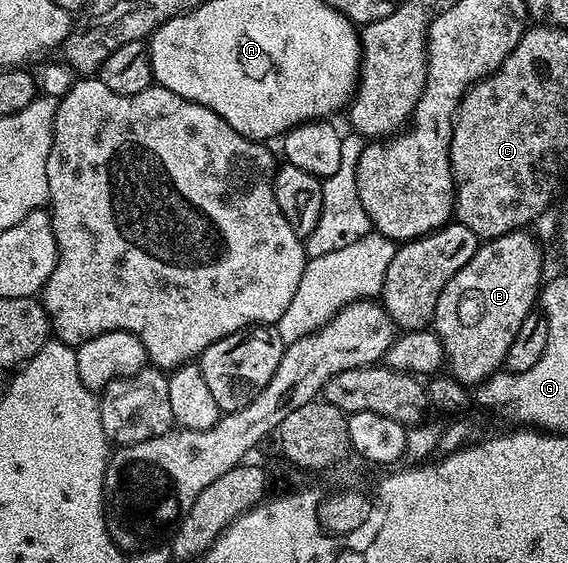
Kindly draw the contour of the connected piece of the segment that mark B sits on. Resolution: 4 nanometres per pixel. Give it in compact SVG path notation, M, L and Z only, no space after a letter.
M517 230L481 243L474 258L446 282L438 298L434 331L444 348L452 379L465 386L477 386L501 371L522 318L537 307L543 272L544 256L535 238L528 230Z

